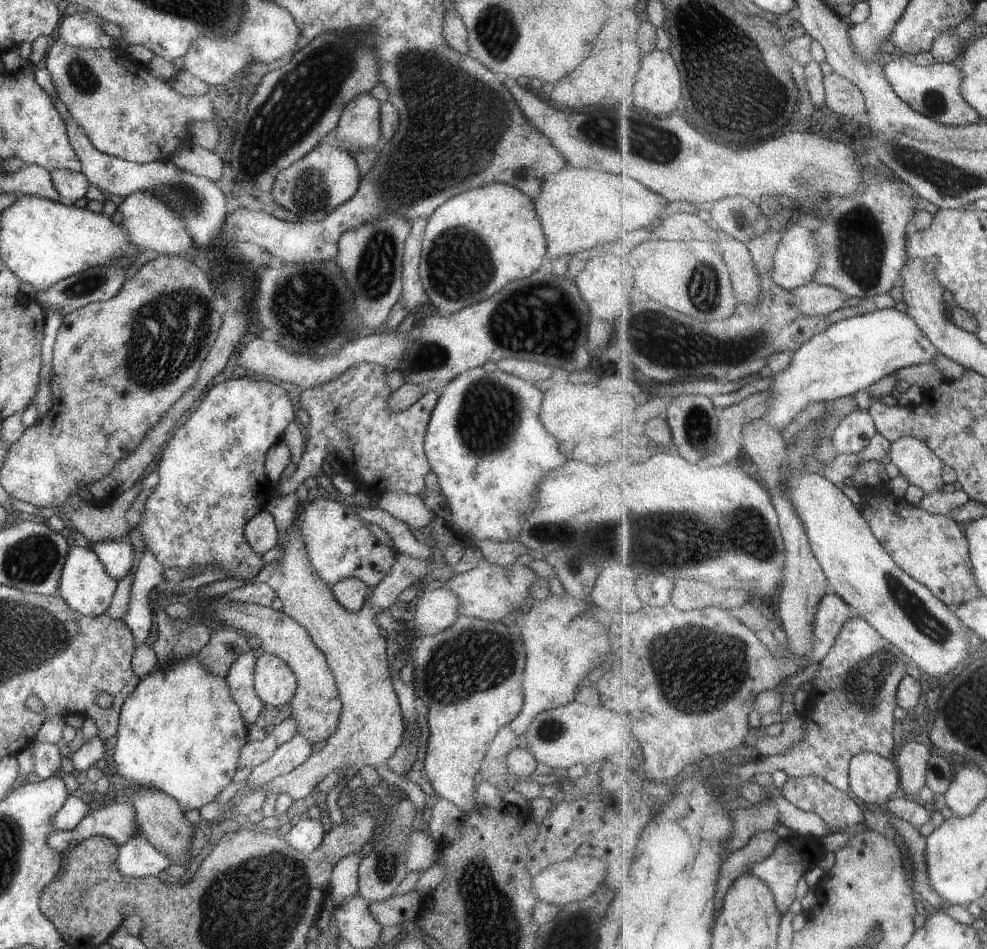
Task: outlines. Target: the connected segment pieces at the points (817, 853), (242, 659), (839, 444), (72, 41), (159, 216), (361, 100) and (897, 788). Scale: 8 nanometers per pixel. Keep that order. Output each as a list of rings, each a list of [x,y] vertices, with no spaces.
[[[798,835],[790,836],[777,845],[775,852],[767,860],[756,864],[750,870],[772,887],[776,895],[777,906],[780,907],[782,914],[785,914],[789,910],[789,906],[795,902],[795,894],[797,894],[795,885],[799,884],[799,880],[805,876],[807,871],[818,866],[822,854],[816,839]]]
[[[254,646],[251,650],[241,653],[230,664],[225,676],[231,698],[236,702],[246,724],[254,723],[257,715],[266,709],[254,691],[252,678],[256,658],[253,652]]]
[[[867,410],[852,412],[835,431],[833,442],[839,454],[863,452],[878,433],[876,422]]]
[[[89,10],[68,15],[58,23],[57,38],[73,48],[117,50],[113,38],[101,29],[102,22],[103,20]]]
[[[132,192],[129,196],[117,201],[116,218],[126,230],[130,241],[143,252],[151,250],[158,255],[178,255],[185,252],[192,244],[190,232],[185,228],[182,218],[166,207],[157,197],[148,192]]]
[[[368,92],[358,94],[347,102],[336,124],[336,145],[349,154],[378,147],[382,143],[379,107],[380,102]]]
[[[861,753],[852,758],[850,786],[863,802],[881,806],[902,793],[900,770],[883,755]]]

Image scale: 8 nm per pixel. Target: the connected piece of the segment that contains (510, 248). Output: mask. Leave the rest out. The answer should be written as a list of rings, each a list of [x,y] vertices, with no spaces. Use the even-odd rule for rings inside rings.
[[[489,183],[460,191],[428,216],[422,236],[418,277],[431,304],[440,314],[450,315],[493,296],[511,280],[533,274],[545,252],[546,240],[533,200],[514,186]]]

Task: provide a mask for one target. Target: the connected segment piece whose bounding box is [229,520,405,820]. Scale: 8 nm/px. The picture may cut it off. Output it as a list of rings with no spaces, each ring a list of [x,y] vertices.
[[[294,520],[286,536],[277,543],[284,546],[279,559],[264,564],[248,582],[229,580],[229,586],[237,588],[247,583],[261,582],[270,586],[282,602],[281,611],[308,632],[313,644],[325,656],[333,673],[342,707],[336,729],[327,739],[326,745],[318,752],[311,753],[297,768],[261,785],[253,795],[243,795],[237,799],[235,812],[231,806],[232,820],[238,819],[242,814],[258,812],[259,802],[265,794],[287,793],[293,800],[308,799],[313,787],[333,770],[354,775],[358,774],[361,767],[376,769],[383,766],[401,744],[405,732],[400,704],[387,669],[385,638],[377,631],[378,624],[373,622],[375,613],[368,603],[372,588],[369,588],[364,605],[359,610],[348,611],[338,604],[331,588],[319,579],[309,563],[304,548],[307,542],[300,537]]]

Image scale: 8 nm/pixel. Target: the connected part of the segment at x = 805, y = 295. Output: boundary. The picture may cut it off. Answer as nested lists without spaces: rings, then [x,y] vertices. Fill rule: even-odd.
[[[815,281],[791,292],[797,308],[800,308],[800,311],[807,316],[833,314],[835,310],[845,306],[845,300],[847,299],[837,289],[820,285]]]

